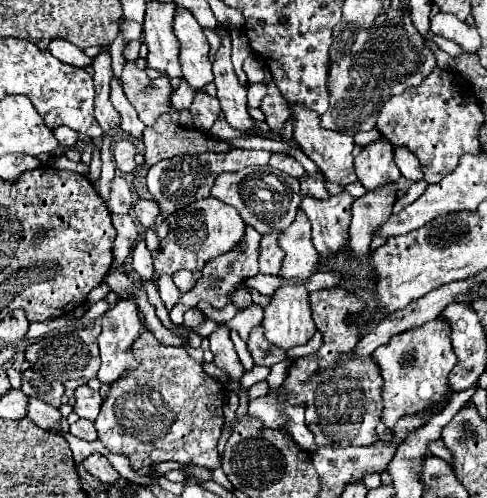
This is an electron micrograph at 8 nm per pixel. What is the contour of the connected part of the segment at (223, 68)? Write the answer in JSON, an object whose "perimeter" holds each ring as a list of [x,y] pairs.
{"perimeter":[[[228,34],[222,38],[222,46],[216,52],[214,84],[218,88],[218,100],[222,104],[226,122],[240,132],[248,132],[248,130],[258,132],[260,128],[256,126],[256,122],[252,120],[246,108],[246,88],[238,82],[238,76],[230,62],[230,36]]]}

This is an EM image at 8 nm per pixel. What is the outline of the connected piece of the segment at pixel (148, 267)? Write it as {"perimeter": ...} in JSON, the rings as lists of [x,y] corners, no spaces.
{"perimeter":[[[138,240],[136,246],[132,248],[132,268],[142,278],[152,278],[154,276],[152,252],[146,248],[146,242],[144,240]]]}

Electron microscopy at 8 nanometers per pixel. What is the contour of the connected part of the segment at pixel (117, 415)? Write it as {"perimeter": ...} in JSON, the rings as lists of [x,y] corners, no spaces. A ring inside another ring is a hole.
{"perimeter":[[[148,330],[136,338],[132,352],[140,366],[132,374],[126,374],[116,384],[112,384],[108,398],[102,404],[100,416],[94,422],[98,430],[98,438],[106,444],[110,452],[130,456],[132,464],[140,462],[140,468],[154,466],[164,460],[194,464],[208,470],[218,468],[220,454],[216,444],[225,422],[223,413],[224,398],[226,398],[225,385],[208,376],[202,370],[202,364],[188,356],[184,346],[164,346]]]}

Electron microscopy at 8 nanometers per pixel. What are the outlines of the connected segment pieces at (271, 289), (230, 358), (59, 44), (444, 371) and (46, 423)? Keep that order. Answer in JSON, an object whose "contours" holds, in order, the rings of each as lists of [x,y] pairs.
{"contours":[[[[258,274],[258,276],[254,276],[254,278],[250,278],[250,280],[246,280],[244,284],[246,286],[252,286],[252,288],[256,288],[260,294],[264,294],[264,296],[272,296],[274,292],[276,292],[276,288],[280,288],[282,286],[282,278],[280,276],[268,276],[268,274]]],[[[224,324],[218,326],[216,332],[210,336],[210,350],[214,354],[214,364],[230,374],[230,380],[238,380],[244,376],[244,368],[240,364],[240,358],[234,350],[234,344],[228,336],[228,328]]],[[[56,40],[50,44],[50,54],[60,58],[60,62],[70,64],[70,66],[92,66],[92,58],[88,58],[84,54],[84,50],[80,50],[78,46],[74,46],[72,42],[64,42],[64,40]]],[[[436,318],[416,330],[394,336],[386,346],[380,346],[374,352],[374,358],[384,378],[382,422],[388,430],[394,430],[394,424],[404,416],[438,414],[450,402],[448,374],[452,372],[452,366],[456,366],[456,354],[452,350],[450,324],[446,320]]],[[[30,398],[30,404],[28,404],[28,418],[40,426],[42,430],[48,430],[48,432],[60,432],[60,410],[58,408],[52,408],[48,406],[46,402],[40,402],[38,398]]]]}

